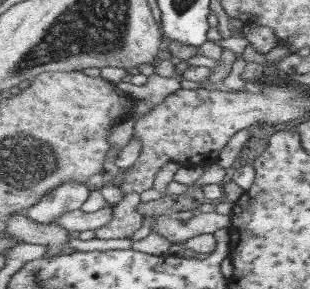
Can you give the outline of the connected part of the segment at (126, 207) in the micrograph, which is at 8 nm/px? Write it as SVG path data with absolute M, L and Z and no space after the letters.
M139 192L126 194L124 200L114 206L115 219L96 231L97 238L131 238L145 225L146 216L138 212L138 204L142 202Z

